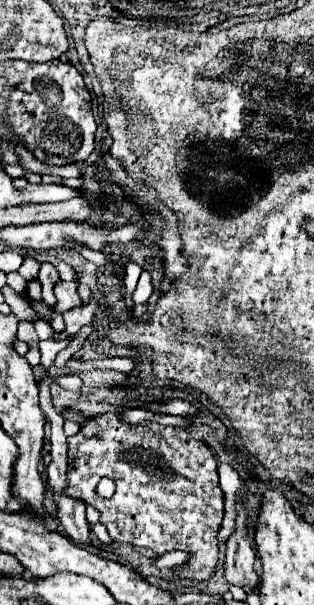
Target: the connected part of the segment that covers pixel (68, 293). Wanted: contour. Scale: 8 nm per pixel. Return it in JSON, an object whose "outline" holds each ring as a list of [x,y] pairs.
{"outline":[[[57,282],[55,284],[55,298],[57,298],[57,306],[51,308],[53,312],[63,314],[63,312],[79,306],[77,284],[75,282]]]}

